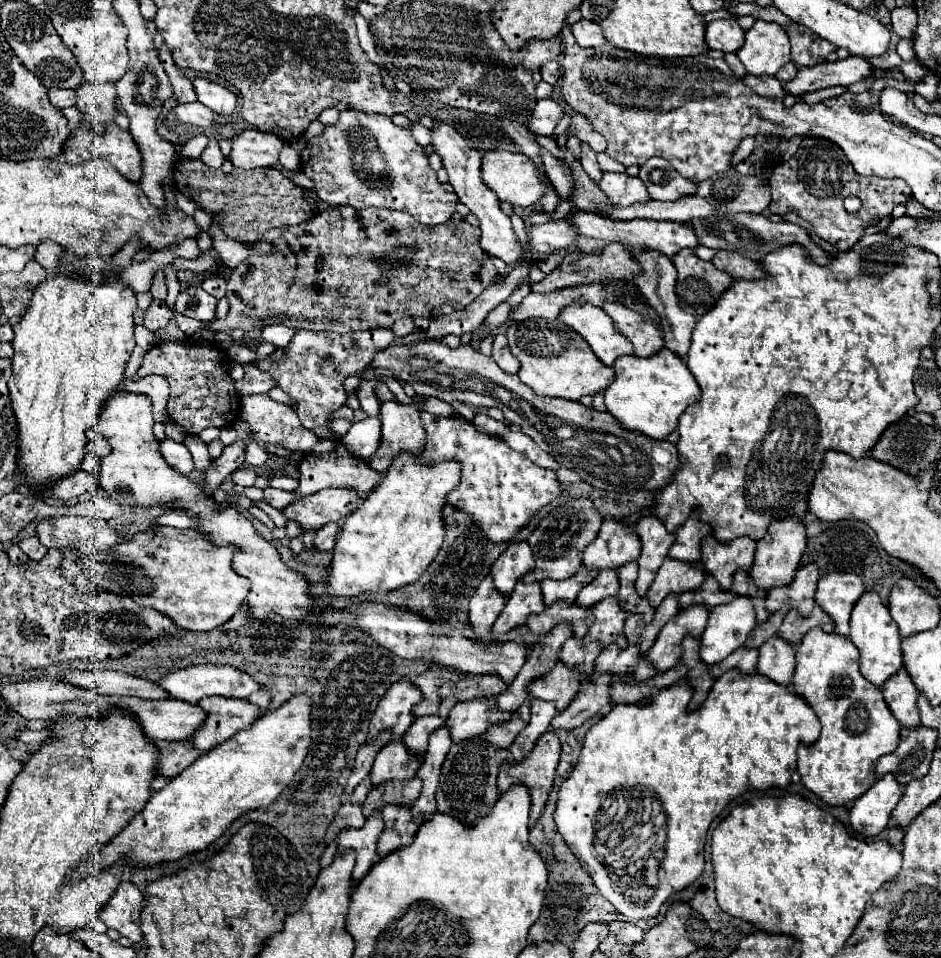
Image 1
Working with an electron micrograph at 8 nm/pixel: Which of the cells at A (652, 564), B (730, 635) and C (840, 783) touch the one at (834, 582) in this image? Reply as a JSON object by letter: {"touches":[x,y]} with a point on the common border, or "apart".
{"A":"apart","B":"apart","C":{"touches":[840,635]}}

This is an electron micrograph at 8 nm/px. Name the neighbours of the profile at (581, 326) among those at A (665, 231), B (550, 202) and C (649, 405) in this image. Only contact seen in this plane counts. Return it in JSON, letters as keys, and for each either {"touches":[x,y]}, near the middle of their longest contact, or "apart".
{"A":"apart","B":"apart","C":{"touches":[622,355]}}

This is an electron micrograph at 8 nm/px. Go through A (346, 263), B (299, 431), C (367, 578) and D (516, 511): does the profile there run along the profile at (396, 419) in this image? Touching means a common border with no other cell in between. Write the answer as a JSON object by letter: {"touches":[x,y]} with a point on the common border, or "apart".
{"A":"apart","B":"apart","C":{"touches":[407,454]},"D":{"touches":[425,432]}}

